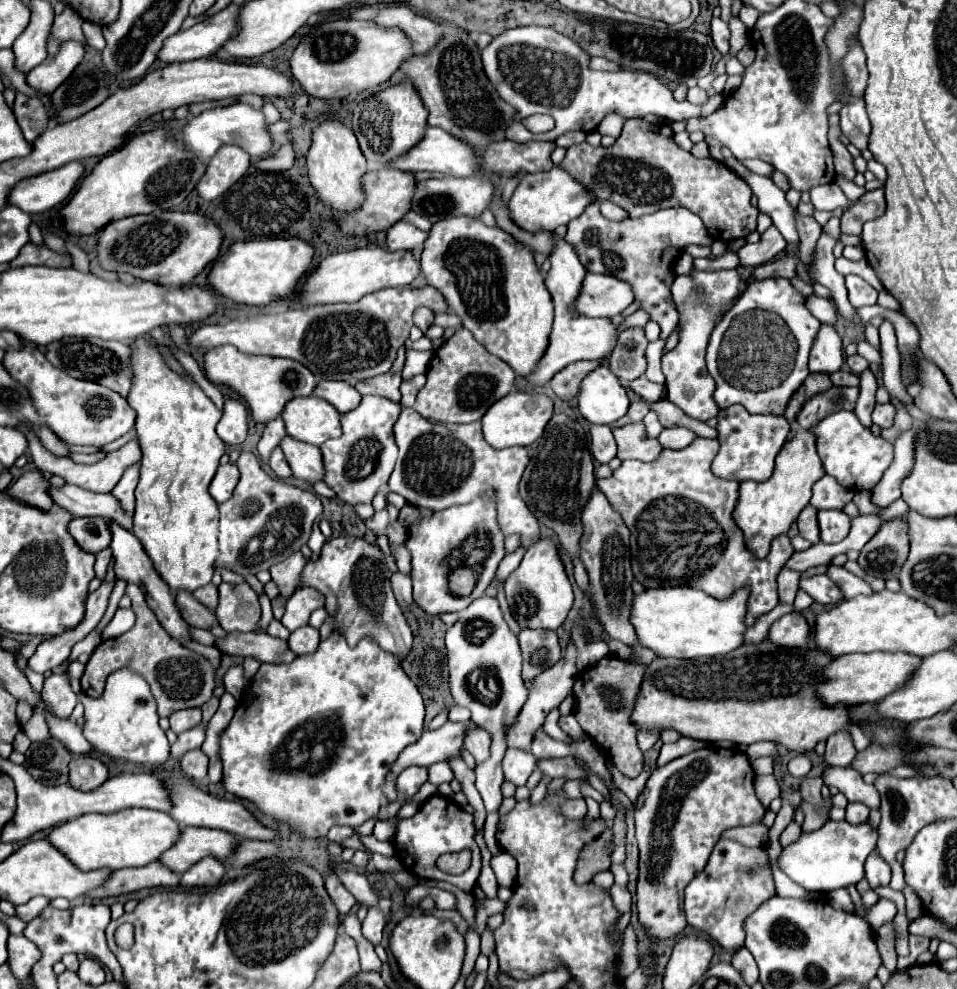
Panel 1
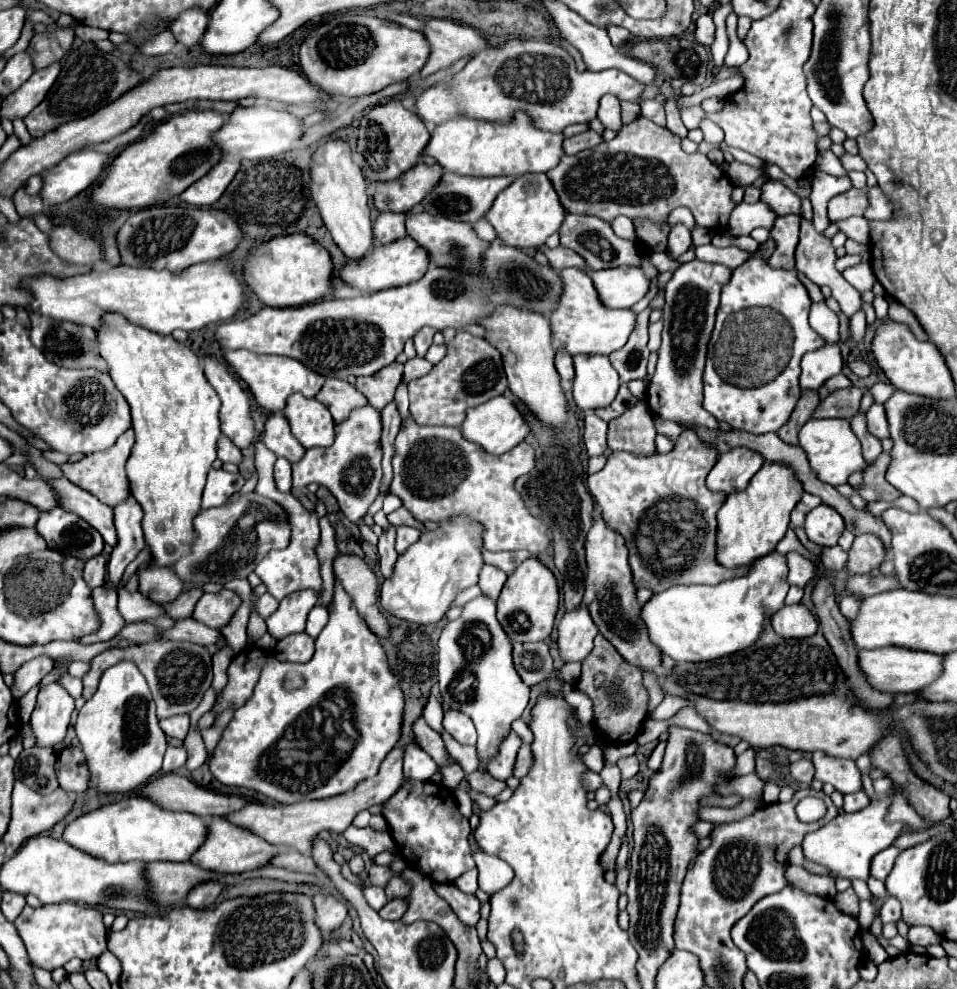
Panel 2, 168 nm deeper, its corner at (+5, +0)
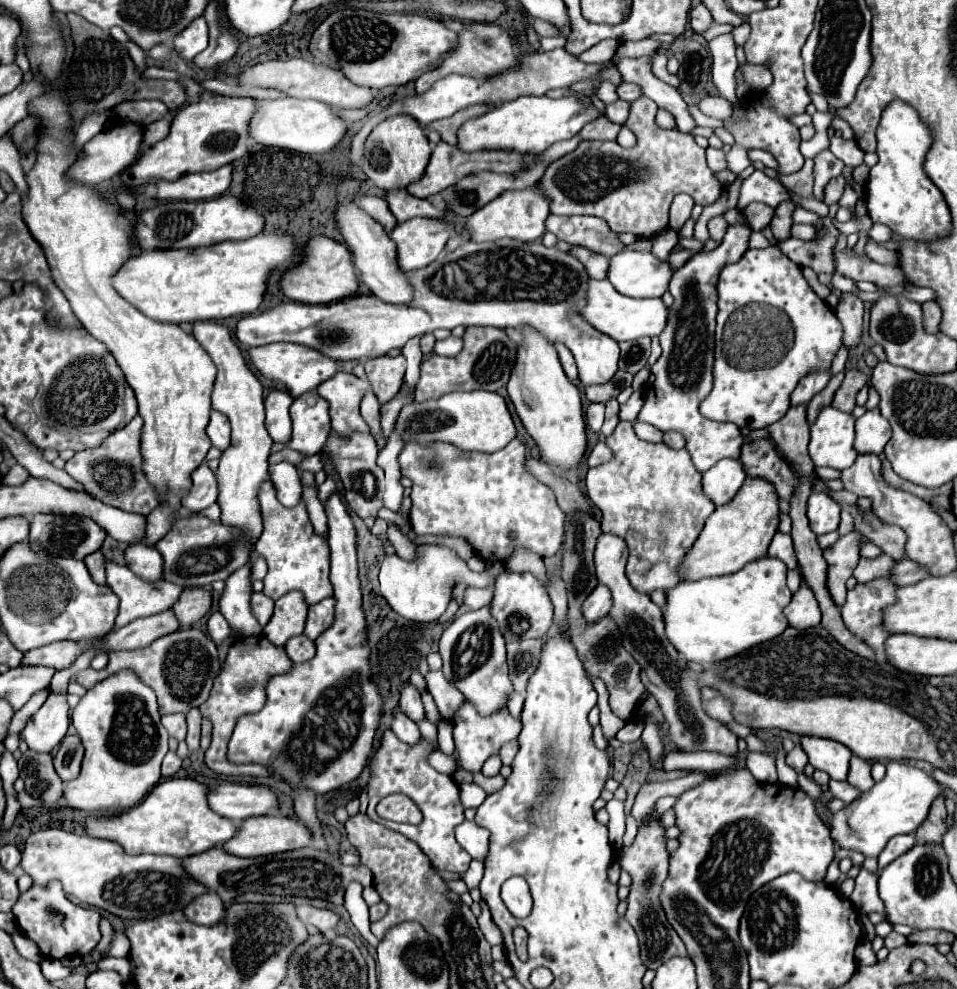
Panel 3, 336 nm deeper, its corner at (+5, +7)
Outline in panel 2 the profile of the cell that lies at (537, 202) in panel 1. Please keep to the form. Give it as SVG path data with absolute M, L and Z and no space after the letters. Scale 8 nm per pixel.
M526 174L516 178L514 184L498 194L486 218L506 246L536 248L542 246L550 234L558 232L562 220L566 218L566 210L562 208L562 202L558 200L558 194L554 192L554 186L546 174Z

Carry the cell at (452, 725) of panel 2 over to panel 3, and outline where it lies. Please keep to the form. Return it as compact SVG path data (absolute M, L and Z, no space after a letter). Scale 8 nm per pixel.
M442 669L428 671L424 679L426 679L428 691L432 693L432 697L436 701L436 707L438 707L440 715L450 721L454 717L454 713L458 711L458 707L462 705L462 701L464 701L462 693L458 693L458 689L454 689L454 685L450 685L450 681L444 679Z

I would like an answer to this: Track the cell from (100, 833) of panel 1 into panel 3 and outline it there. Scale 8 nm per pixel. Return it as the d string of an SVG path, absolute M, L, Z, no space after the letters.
M168 779L164 783L158 783L140 805L122 815L90 817L86 823L86 833L98 839L116 841L126 849L126 853L132 855L158 853L180 859L192 857L212 847L222 847L238 831L230 819L210 809L208 793L210 787L194 779Z

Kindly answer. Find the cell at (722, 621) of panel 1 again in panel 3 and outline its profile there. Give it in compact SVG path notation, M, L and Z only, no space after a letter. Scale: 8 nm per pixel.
M762 557L734 575L682 581L666 591L666 597L666 637L688 661L712 665L778 637L788 627L782 611L792 593L786 585L786 565L778 559Z

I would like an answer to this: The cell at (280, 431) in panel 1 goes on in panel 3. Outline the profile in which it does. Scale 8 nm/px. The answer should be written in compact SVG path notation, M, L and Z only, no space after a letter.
M266 481L260 487L260 507L264 519L264 533L256 543L256 551L268 563L268 575L264 579L264 595L270 599L280 599L290 591L300 591L308 605L314 605L332 595L332 585L328 579L330 553L328 543L318 537L312 529L304 503L288 509L276 499L274 485Z

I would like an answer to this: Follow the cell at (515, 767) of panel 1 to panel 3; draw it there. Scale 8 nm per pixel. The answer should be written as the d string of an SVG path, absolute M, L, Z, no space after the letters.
M464 701L462 709L458 709L458 717L454 717L452 721L454 727L454 743L456 743L456 751L458 751L458 759L460 759L460 767L470 771L470 773L478 773L482 769L482 763L496 755L500 751L500 747L506 741L512 741L518 737L522 725L520 719L514 719L508 709L500 709L496 715L490 717L482 717L478 715L478 711L474 709L474 705L470 705L468 701Z

